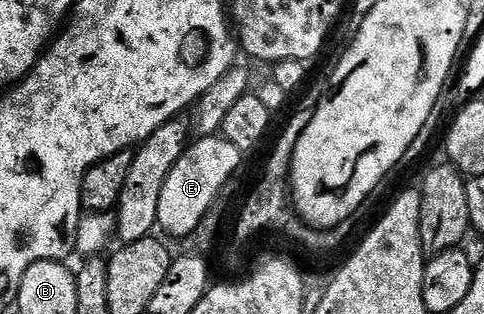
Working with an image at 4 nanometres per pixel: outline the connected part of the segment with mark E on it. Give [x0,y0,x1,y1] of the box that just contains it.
[157,135,243,239]

